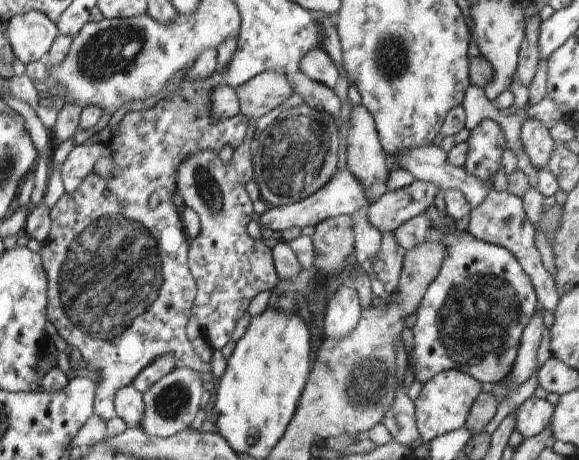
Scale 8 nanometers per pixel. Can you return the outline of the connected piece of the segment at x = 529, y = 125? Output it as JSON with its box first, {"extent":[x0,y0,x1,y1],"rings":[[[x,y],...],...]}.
{"extent":[519,118,556,170],"rings":[[[535,118],[524,119],[519,137],[532,165],[538,170],[544,169],[556,147],[549,129]]]}

